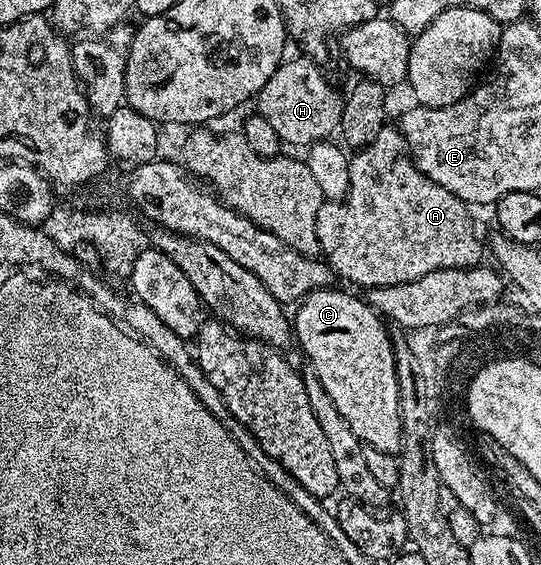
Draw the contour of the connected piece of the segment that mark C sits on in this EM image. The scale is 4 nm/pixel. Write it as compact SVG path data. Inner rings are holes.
M326 288L324 290L312 290L301 299L299 305L296 307L297 319L292 319L291 325L295 331L295 342L301 350L305 353L305 358L308 369L315 372L315 376L319 380L319 384L323 384L323 388L327 392L327 396L331 396L331 401L334 402L335 408L339 408L339 416L343 416L343 420L347 420L347 424L351 428L351 432L355 432L355 436L361 443L371 448L379 448L379 452L384 454L396 455L397 451L401 449L401 421L399 420L398 412L398 392L397 387L397 362L394 358L394 345L389 340L388 334L381 328L383 325L382 319L379 317L376 310L372 306L361 302L353 294L344 294L338 288Z

